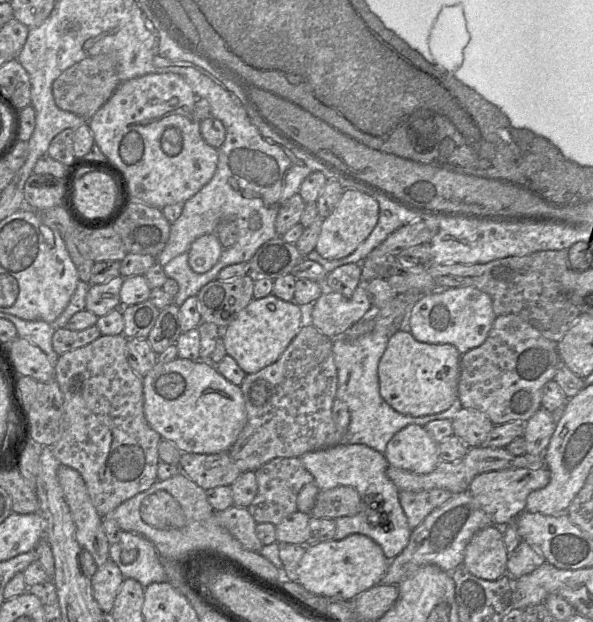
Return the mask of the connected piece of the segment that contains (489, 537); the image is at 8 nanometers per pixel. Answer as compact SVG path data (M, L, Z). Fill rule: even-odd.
M490 525L470 539L462 565L472 575L494 581L507 575L508 557L502 527Z

